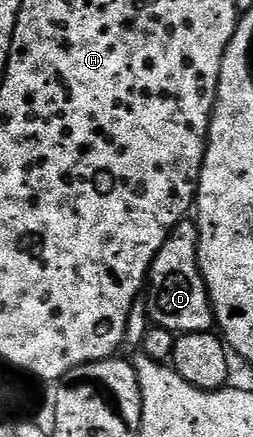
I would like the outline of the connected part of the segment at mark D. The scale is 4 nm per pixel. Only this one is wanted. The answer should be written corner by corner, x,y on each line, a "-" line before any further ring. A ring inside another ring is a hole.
186,217
173,226
167,241
163,241
163,249
159,249
154,257
149,267
147,302
149,318
156,326
166,327
168,331
183,335
214,330
215,320
209,290
197,264
198,249
197,224
192,218

